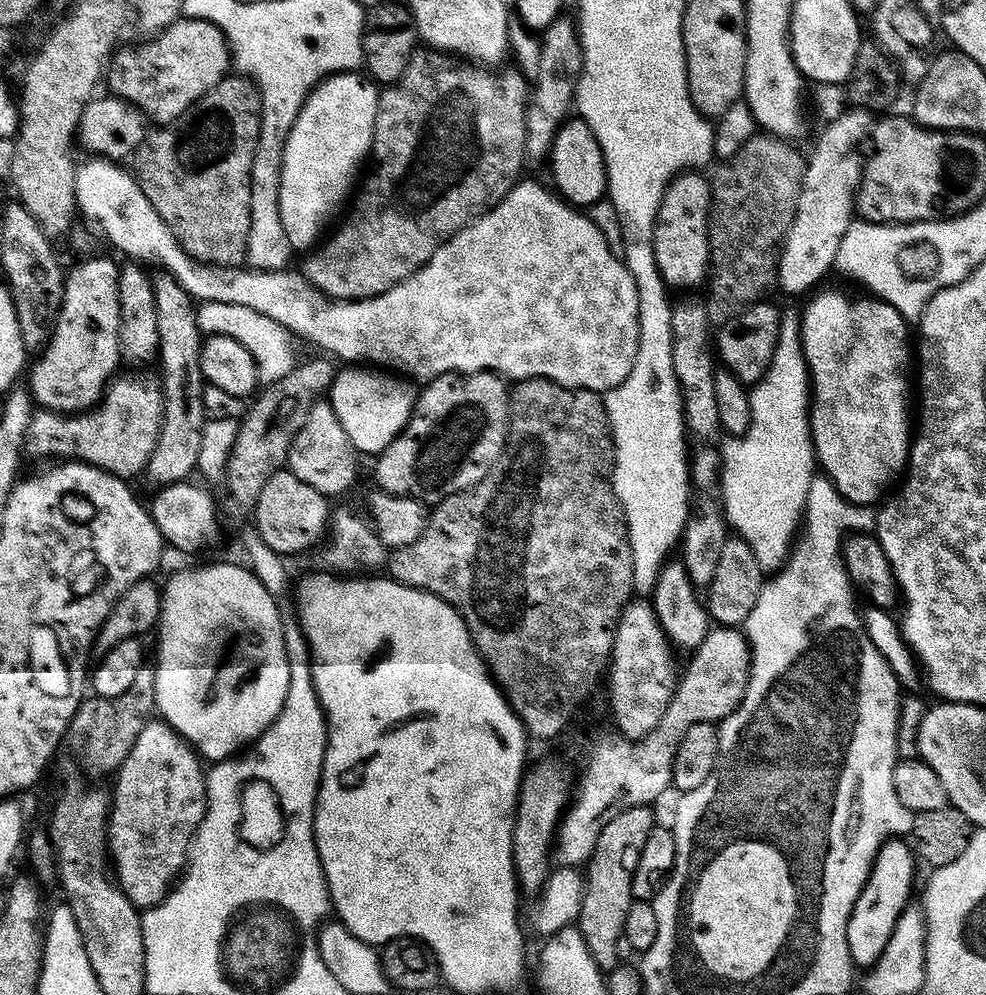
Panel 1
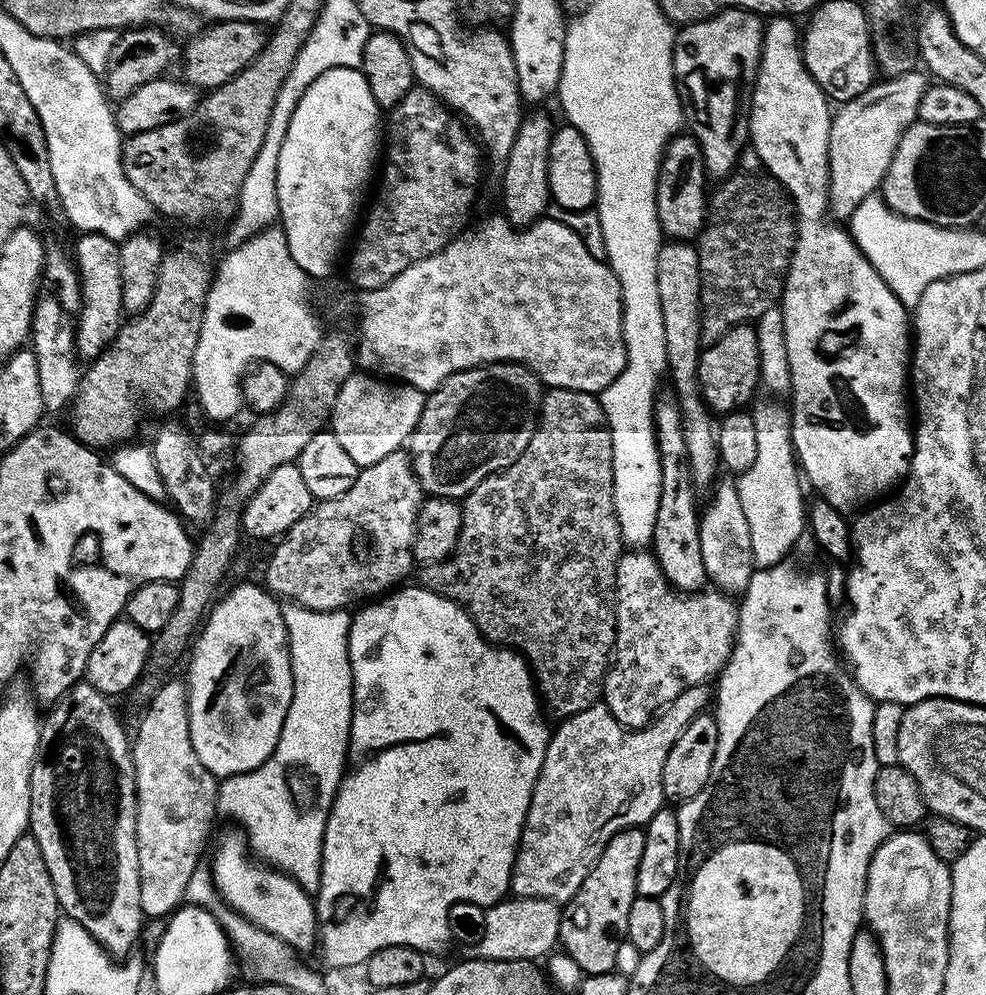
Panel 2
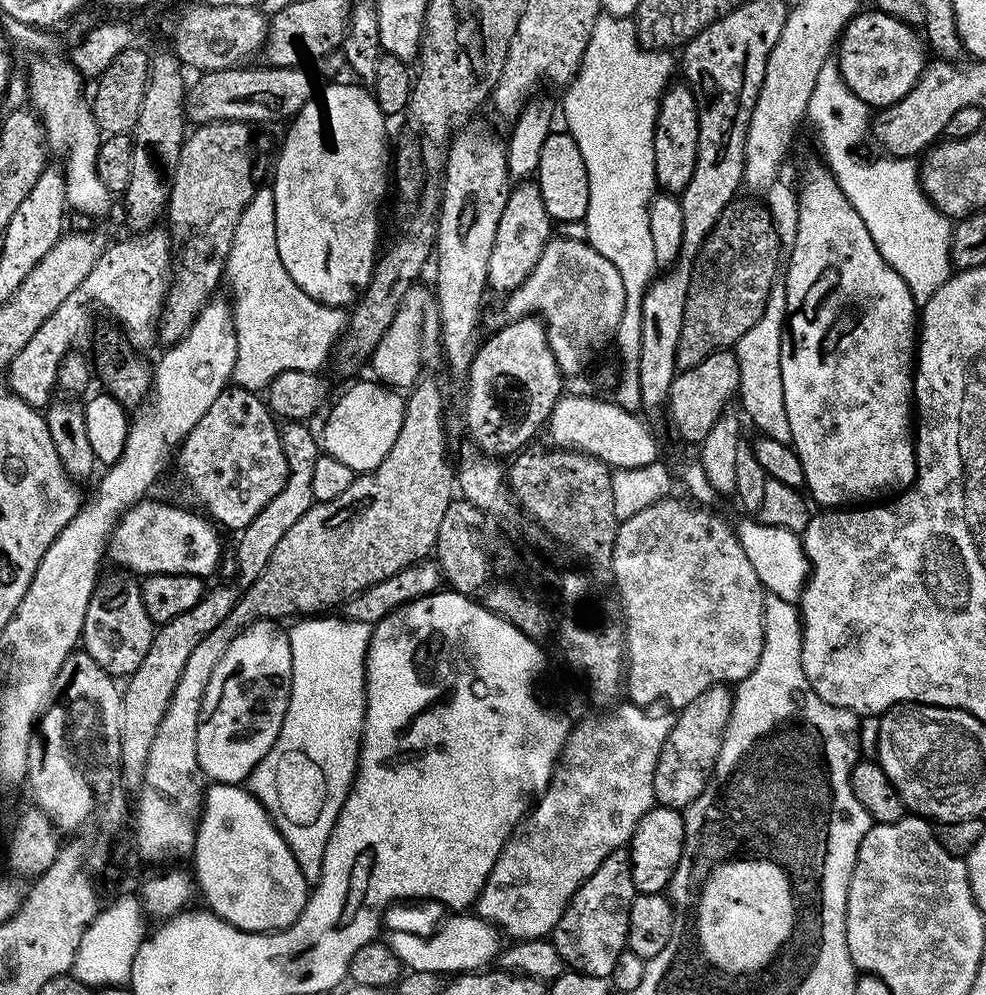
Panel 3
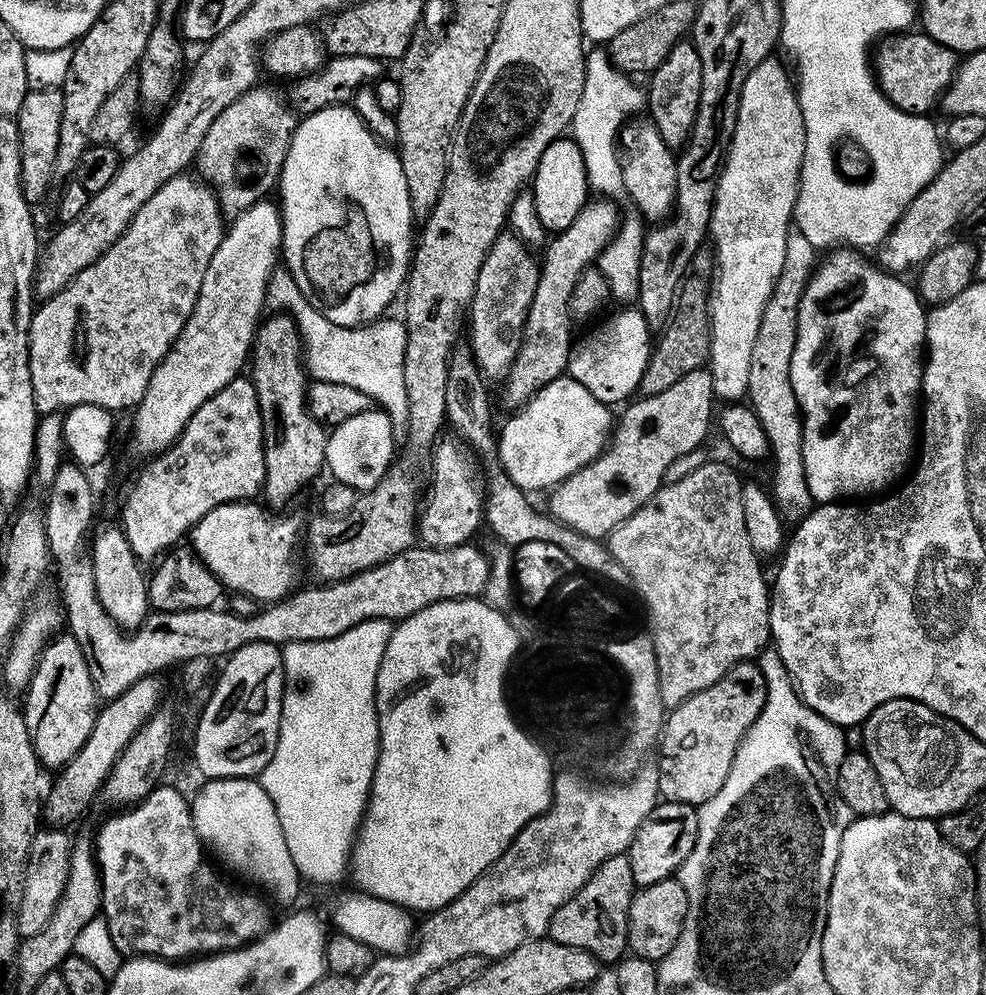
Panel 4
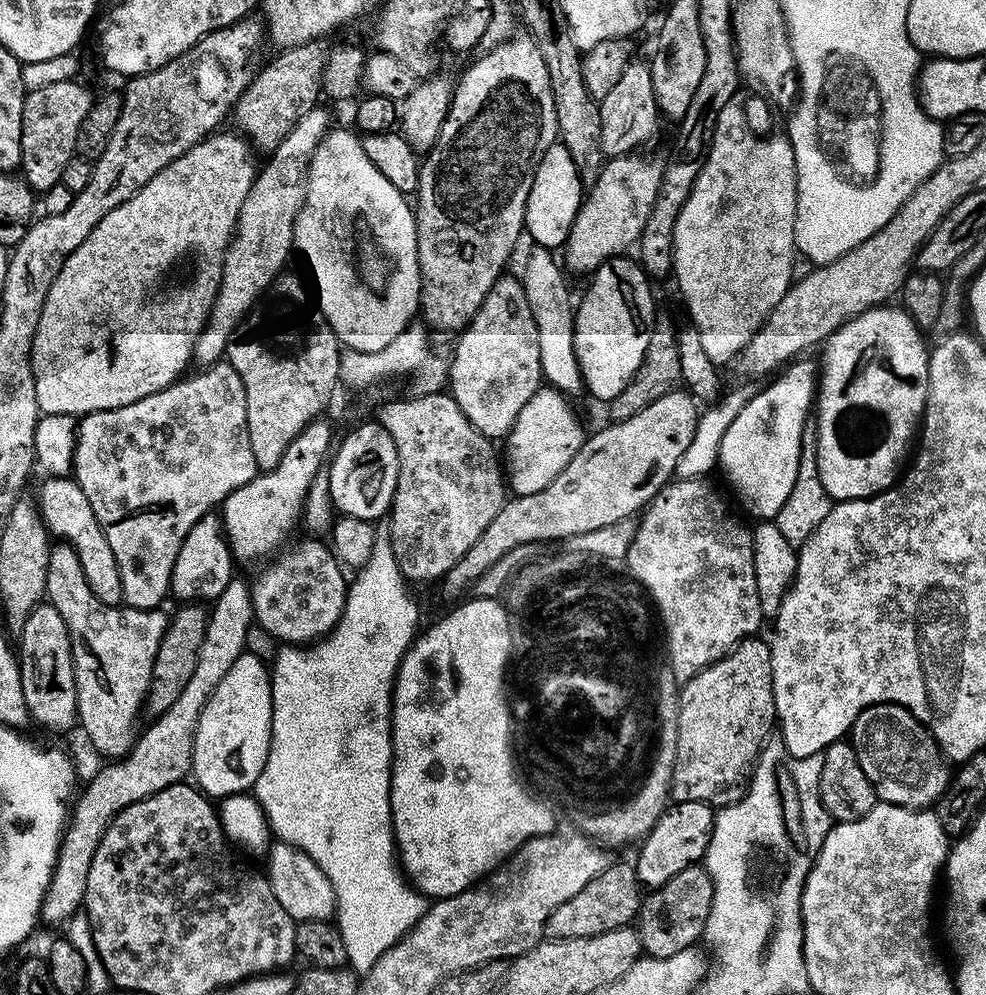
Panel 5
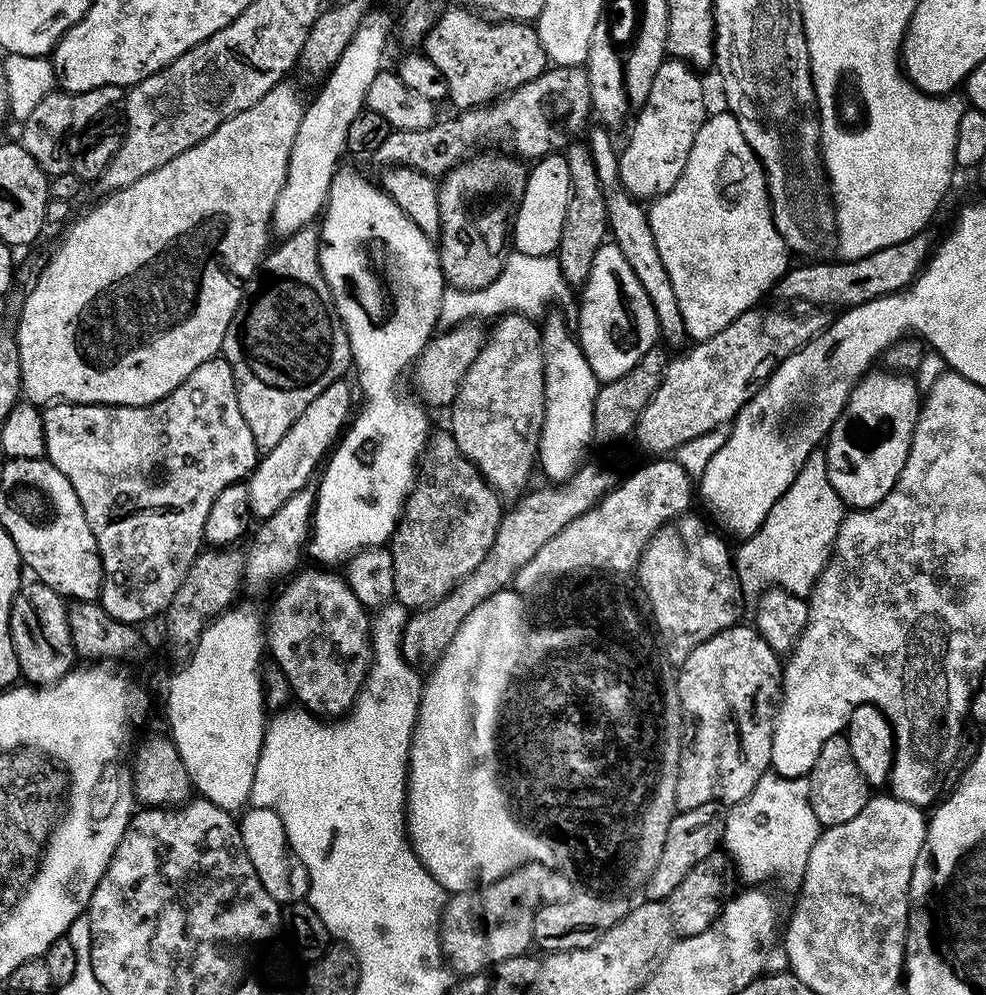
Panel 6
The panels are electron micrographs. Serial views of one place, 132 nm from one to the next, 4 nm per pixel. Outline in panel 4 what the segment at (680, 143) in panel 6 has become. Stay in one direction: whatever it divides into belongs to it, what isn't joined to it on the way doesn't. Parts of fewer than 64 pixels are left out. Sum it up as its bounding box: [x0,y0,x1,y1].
[502,198,622,410]

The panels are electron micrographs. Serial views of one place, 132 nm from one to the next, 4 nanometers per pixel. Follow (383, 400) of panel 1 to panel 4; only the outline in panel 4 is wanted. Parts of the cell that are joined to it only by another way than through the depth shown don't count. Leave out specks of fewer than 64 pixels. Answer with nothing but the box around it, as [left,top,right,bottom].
[324,410,394,493]

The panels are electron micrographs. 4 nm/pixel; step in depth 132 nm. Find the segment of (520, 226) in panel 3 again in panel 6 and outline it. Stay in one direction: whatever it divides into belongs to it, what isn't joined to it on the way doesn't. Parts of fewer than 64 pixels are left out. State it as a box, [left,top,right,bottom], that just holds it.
[450,312,544,502]

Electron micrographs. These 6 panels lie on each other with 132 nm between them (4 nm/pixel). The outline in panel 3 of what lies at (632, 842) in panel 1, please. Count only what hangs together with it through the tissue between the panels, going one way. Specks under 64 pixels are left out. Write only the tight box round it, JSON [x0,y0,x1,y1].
[550,847,638,977]

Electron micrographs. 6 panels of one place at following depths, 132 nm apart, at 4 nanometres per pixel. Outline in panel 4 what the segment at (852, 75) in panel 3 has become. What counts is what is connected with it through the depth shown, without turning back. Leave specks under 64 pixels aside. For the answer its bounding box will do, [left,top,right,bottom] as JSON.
[874,30,957,116]

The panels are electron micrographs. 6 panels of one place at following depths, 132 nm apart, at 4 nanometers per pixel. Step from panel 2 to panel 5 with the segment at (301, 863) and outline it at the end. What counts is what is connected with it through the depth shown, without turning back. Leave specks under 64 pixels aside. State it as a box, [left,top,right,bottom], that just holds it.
[254,522,426,974]

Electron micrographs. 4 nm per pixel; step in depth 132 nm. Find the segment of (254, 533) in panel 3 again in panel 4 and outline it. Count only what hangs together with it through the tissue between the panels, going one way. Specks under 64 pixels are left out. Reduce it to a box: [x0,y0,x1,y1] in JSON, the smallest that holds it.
[250,314,328,510]

